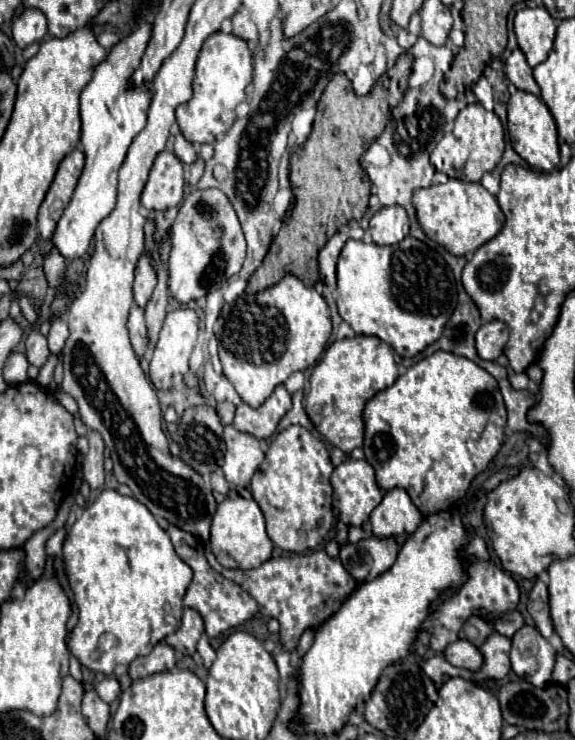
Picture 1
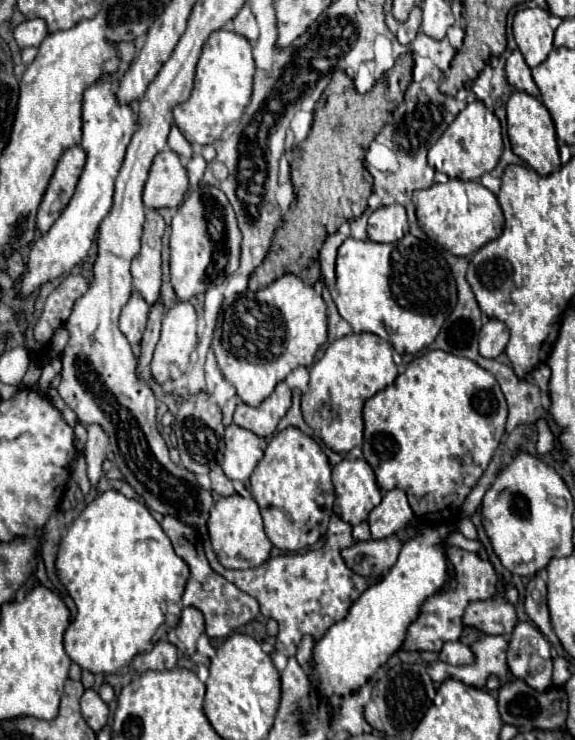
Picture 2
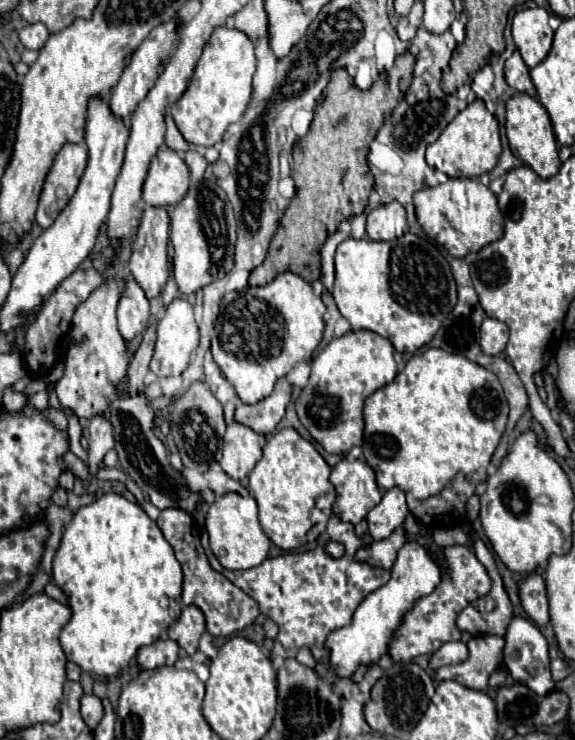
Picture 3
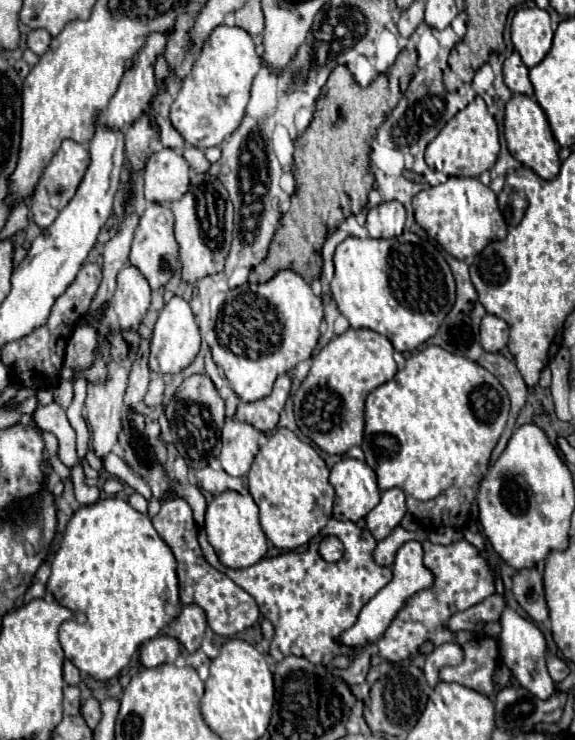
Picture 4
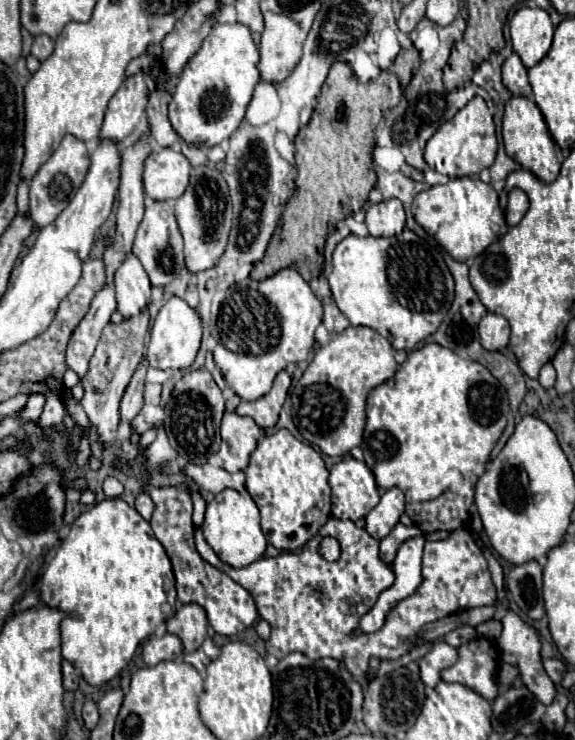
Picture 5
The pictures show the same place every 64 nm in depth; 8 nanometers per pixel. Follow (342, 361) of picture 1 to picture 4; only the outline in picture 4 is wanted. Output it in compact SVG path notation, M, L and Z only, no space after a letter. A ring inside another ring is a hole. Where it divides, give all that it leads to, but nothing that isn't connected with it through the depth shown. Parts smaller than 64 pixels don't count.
M348 328L344 334L334 336L314 358L312 358L312 368L308 372L308 378L302 382L294 396L294 414L298 428L326 454L346 454L352 446L362 444L364 436L364 400L366 396L382 386L384 382L392 380L396 374L396 362L392 358L394 348L388 338L382 334L376 334L374 330L368 328Z

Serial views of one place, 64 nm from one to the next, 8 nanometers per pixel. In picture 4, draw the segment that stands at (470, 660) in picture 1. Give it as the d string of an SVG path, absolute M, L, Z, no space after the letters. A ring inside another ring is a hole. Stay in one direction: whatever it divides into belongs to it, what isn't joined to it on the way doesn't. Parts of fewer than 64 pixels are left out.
M448 642L448 644L442 644L442 646L434 648L426 656L426 666L424 666L424 674L428 678L428 684L434 686L434 680L438 682L438 670L442 666L456 666L462 660L464 660L464 650L456 642Z

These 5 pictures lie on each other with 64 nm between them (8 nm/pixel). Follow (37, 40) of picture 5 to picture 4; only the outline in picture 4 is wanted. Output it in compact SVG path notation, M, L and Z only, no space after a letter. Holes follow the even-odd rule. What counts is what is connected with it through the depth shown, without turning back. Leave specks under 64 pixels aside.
M34 28L26 34L26 44L32 52L36 52L38 56L44 54L44 50L48 50L48 44L50 44L50 34L44 30L44 28Z

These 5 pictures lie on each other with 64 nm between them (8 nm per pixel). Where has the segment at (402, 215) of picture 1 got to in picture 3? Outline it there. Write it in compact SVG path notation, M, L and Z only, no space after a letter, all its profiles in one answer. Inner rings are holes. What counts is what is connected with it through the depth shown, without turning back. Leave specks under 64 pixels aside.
M400 202L382 204L368 214L366 232L372 240L396 240L408 230L406 210Z

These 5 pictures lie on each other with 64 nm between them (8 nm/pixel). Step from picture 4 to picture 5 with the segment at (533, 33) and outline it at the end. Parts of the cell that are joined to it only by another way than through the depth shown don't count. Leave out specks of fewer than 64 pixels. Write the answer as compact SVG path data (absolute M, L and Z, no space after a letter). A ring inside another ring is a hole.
M520 8L510 20L510 36L514 52L522 58L524 66L538 64L552 46L554 26L542 8Z

